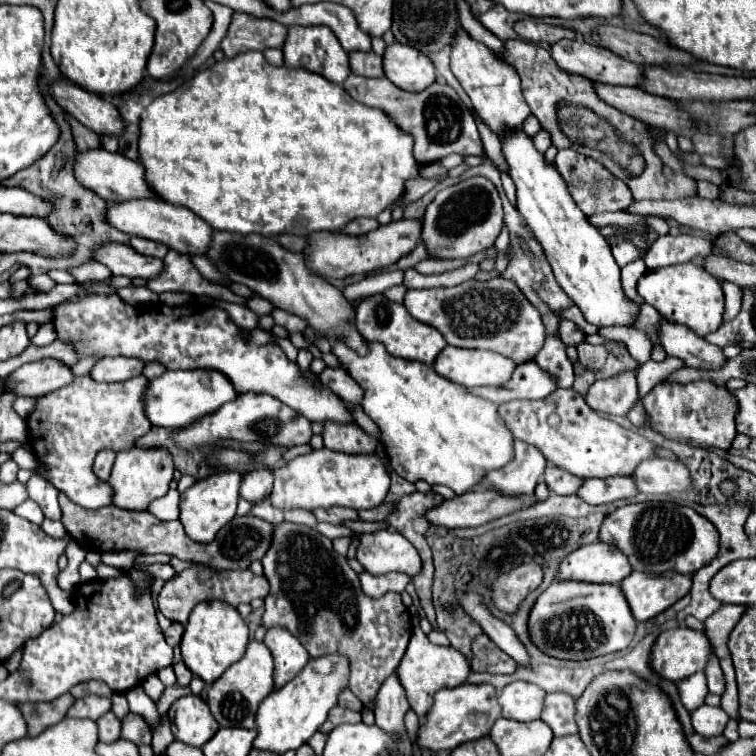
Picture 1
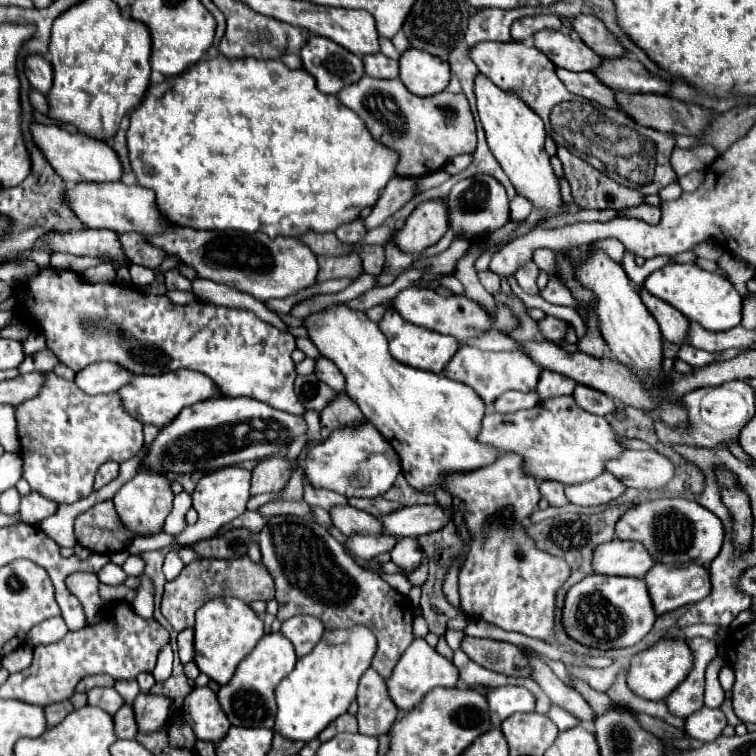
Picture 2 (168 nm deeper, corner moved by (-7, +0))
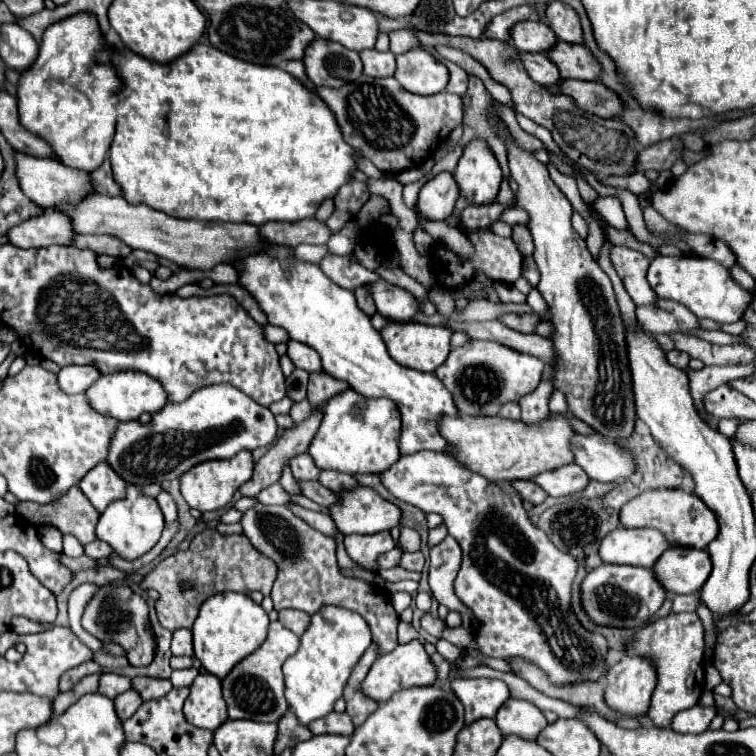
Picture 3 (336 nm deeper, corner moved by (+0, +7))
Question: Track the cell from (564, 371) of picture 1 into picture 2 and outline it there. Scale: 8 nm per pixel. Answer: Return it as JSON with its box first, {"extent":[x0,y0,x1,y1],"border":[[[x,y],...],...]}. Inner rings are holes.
{"extent":[536,371,576,401],"border":[[[542,371],[540,383],[536,387],[538,393],[538,401],[546,401],[552,397],[560,397],[560,395],[572,395],[576,383],[572,383],[572,379],[564,379],[564,375],[556,375],[554,371]]]}

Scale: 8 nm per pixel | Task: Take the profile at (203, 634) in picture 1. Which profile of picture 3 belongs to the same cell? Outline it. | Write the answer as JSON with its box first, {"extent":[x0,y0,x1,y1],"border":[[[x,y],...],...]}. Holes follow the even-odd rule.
{"extent":[191,592,269,680],"border":[[[237,592],[213,594],[209,596],[209,600],[201,604],[199,616],[191,628],[195,658],[209,674],[215,674],[217,678],[223,680],[237,662],[249,656],[253,648],[263,644],[267,636],[267,626],[269,626],[267,612],[259,604],[255,604],[247,594]]]}

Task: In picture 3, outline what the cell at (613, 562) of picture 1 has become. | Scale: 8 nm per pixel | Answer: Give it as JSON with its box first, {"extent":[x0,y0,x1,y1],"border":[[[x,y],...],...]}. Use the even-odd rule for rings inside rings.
{"extent":[599,528,669,568],"border":[[[615,528],[601,542],[599,556],[605,564],[629,564],[651,568],[667,548],[669,542],[659,530]]]}

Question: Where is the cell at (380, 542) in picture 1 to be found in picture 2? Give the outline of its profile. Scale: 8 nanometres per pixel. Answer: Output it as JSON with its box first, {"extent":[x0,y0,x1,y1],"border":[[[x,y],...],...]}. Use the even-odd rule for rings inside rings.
{"extent":[330,505,382,535],"border":[[[336,505],[330,509],[332,523],[344,533],[344,535],[382,535],[380,521],[366,511],[354,509],[350,505]]]}

